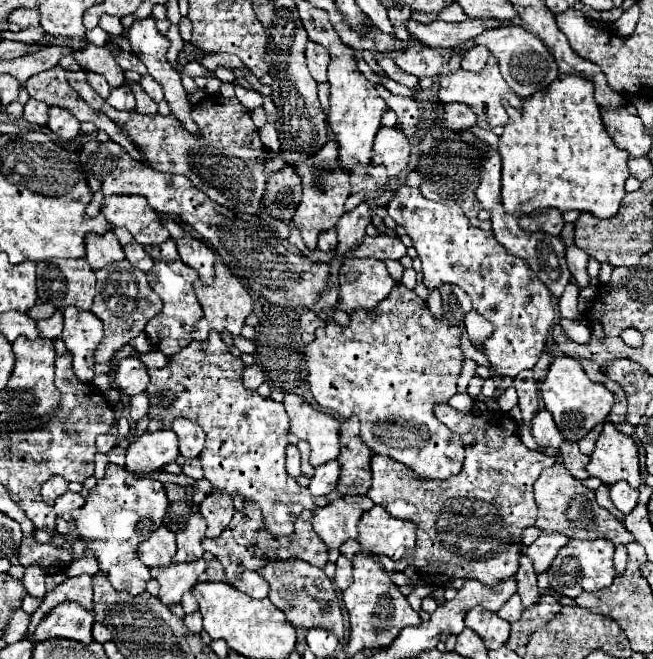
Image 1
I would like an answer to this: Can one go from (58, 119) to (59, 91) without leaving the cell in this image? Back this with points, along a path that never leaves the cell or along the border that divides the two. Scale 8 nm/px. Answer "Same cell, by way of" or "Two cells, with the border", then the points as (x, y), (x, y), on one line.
Two cells, with the border (50, 108), (61, 108), (70, 111), (81, 122)

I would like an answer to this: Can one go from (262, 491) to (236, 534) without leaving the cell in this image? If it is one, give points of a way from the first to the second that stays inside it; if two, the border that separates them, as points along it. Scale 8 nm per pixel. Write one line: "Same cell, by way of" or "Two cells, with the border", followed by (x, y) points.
Two cells, with the border (245, 500), (252, 501), (260, 507), (263, 512), (265, 529), (271, 535), (277, 537), (291, 535), (294, 531), (297, 517), (304, 510), (313, 510)

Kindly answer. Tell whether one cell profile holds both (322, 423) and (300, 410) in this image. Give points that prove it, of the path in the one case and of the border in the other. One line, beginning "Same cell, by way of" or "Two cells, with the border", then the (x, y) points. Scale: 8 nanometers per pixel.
Same cell, by way of (307, 425)

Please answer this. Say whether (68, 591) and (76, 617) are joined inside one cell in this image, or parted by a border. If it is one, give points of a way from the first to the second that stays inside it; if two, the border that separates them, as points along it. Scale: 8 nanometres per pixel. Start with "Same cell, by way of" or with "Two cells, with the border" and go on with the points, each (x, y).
Two cells, with the border (31, 638), (37, 625), (41, 622), (42, 616), (53, 609), (54, 606), (63, 604), (65, 601), (74, 601), (81, 605), (83, 609), (92, 612)

